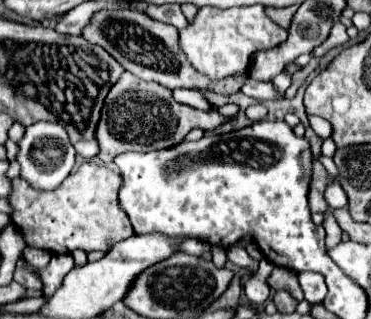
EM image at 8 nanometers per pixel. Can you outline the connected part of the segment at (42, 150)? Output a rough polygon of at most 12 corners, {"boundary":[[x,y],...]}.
{"boundary":[[37,121],[17,143],[21,179],[57,189],[75,149],[57,123]]}

